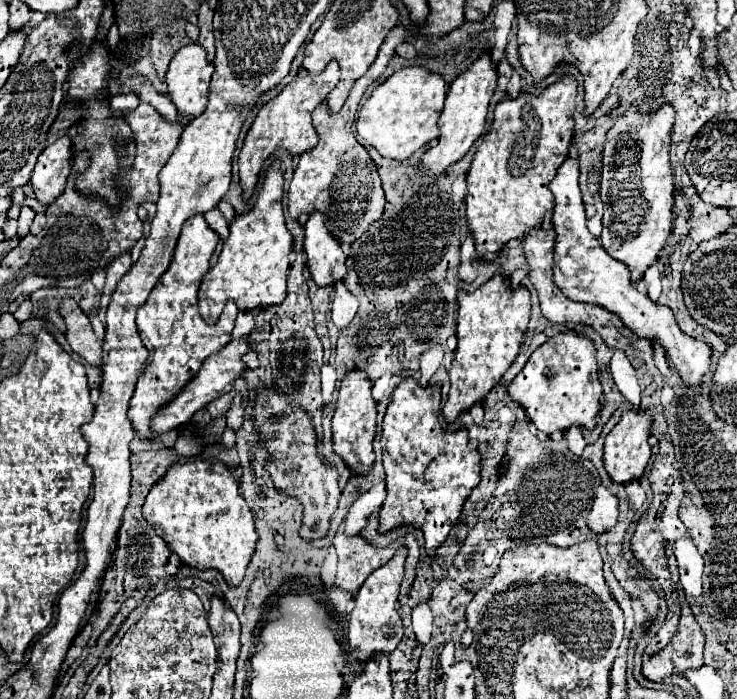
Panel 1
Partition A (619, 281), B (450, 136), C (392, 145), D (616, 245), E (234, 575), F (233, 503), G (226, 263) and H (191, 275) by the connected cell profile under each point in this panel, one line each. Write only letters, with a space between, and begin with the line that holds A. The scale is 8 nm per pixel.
A
B
C
D
E F
G
H

